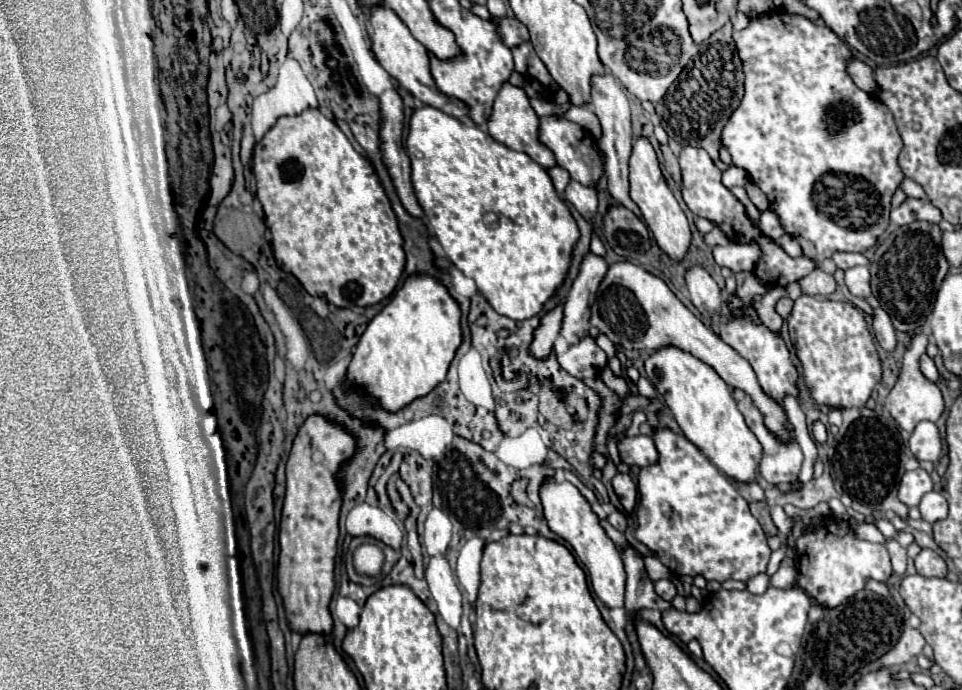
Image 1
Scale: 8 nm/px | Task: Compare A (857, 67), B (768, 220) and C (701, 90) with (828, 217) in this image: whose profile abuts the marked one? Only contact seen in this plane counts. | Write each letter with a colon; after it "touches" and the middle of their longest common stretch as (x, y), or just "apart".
A: touches (853, 80)
B: touches (778, 219)
C: touches (743, 86)

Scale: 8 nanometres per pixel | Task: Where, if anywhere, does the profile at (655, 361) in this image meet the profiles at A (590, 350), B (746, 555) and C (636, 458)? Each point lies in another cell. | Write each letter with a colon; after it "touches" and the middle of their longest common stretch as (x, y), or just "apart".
A: apart
B: touches (707, 457)
C: apart

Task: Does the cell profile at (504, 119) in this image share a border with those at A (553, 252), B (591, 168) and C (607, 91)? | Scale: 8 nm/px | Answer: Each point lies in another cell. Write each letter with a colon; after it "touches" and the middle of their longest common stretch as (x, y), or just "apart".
A: touches (514, 149)
B: touches (544, 144)
C: apart

